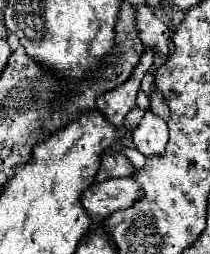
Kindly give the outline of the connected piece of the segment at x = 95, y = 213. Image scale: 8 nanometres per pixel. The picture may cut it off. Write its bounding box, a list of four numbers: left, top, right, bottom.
[81,178,141,220]

